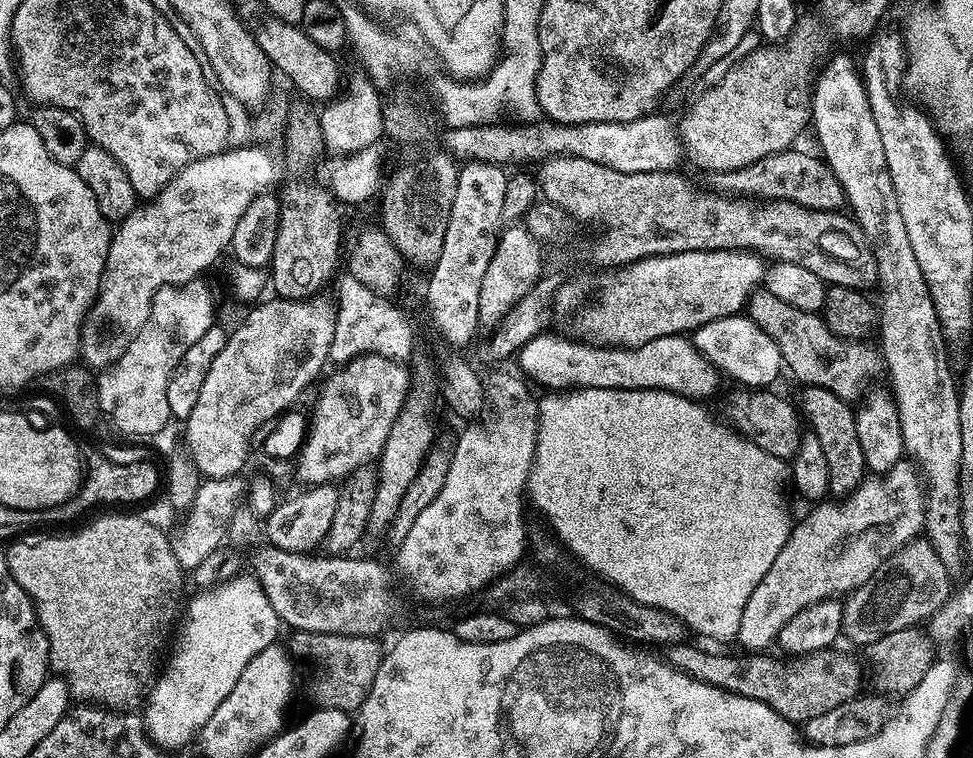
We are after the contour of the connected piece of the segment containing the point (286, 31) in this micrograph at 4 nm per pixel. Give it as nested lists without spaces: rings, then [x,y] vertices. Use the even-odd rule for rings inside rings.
[[[269,15],[266,20],[260,24],[260,29],[255,29],[254,35],[258,46],[262,46],[262,50],[266,54],[266,58],[272,63],[273,69],[277,73],[280,72],[286,76],[297,88],[301,97],[307,98],[309,101],[331,102],[335,100],[342,92],[342,82],[340,86],[340,64],[333,53],[322,50],[322,46],[318,46],[318,42],[313,42],[310,37],[304,32],[304,29],[295,25],[287,24],[280,21],[276,16]]]

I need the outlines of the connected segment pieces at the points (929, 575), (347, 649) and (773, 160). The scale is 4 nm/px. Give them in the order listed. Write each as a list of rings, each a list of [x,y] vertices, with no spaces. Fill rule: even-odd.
[[[917,538],[908,541],[880,563],[872,579],[847,593],[841,614],[842,636],[856,644],[870,646],[894,630],[923,625],[954,592],[953,577],[938,558],[930,541]]]
[[[302,631],[288,635],[287,651],[309,655],[316,667],[316,682],[312,686],[316,694],[315,703],[322,708],[333,708],[349,714],[359,713],[362,702],[366,702],[370,694],[370,686],[374,686],[374,674],[378,674],[378,666],[382,666],[384,661],[385,645],[380,645],[376,636],[343,636],[333,632]]]
[[[791,148],[782,152],[774,152],[748,167],[736,171],[717,173],[711,177],[711,184],[724,194],[743,194],[759,196],[765,199],[790,200],[798,205],[812,209],[837,211],[845,205],[844,191],[837,176],[817,155],[816,157]]]

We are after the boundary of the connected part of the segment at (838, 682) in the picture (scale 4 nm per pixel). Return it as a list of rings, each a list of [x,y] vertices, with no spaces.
[[[685,642],[671,645],[666,658],[676,668],[683,669],[687,676],[714,684],[727,692],[766,702],[766,706],[782,714],[782,718],[797,726],[804,726],[818,714],[826,714],[861,695],[864,672],[859,662],[850,653],[839,652],[837,648],[831,646],[795,658],[782,658],[784,660],[764,656],[768,654],[752,654],[743,664],[736,656],[715,656],[712,652],[695,648],[691,642]]]

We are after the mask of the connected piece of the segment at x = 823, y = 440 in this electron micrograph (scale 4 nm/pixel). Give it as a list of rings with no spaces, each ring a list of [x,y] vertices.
[[[814,384],[803,389],[798,411],[803,423],[810,427],[811,435],[818,438],[822,450],[826,454],[826,462],[830,469],[829,493],[837,497],[844,497],[865,477],[866,465],[862,454],[862,445],[858,443],[858,430],[856,429],[856,413],[845,401],[838,398],[830,390]]]

